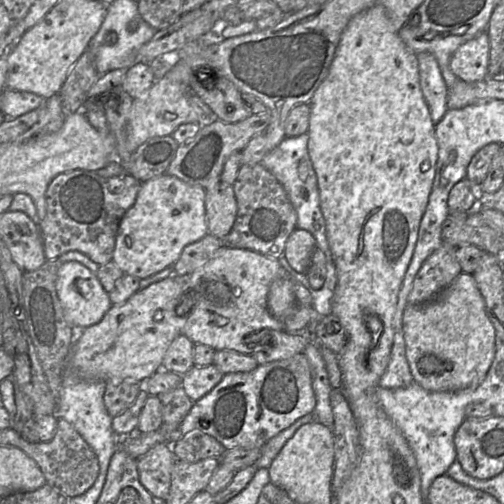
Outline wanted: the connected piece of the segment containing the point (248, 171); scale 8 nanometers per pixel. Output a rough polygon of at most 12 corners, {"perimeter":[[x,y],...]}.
{"perimeter":[[241,165],[221,246],[279,259],[297,223],[283,186]]}

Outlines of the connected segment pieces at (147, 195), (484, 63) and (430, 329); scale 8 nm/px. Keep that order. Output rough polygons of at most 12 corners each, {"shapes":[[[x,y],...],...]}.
{"shapes":[[[143,182],[112,261],[140,280],[208,234],[205,190]],[[487,32],[452,54],[450,69],[465,82],[488,77]],[[471,274],[402,315],[414,383],[476,388],[495,329]]]}

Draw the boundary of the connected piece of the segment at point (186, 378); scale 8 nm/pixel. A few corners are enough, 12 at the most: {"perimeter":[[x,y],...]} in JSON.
{"perimeter":[[214,364],[194,366],[182,375],[192,402],[208,394],[224,377]]}

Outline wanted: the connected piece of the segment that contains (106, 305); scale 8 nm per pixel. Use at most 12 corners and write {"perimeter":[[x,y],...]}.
{"perimeter":[[60,265],[56,291],[70,326],[95,325],[113,306],[96,273]]}

